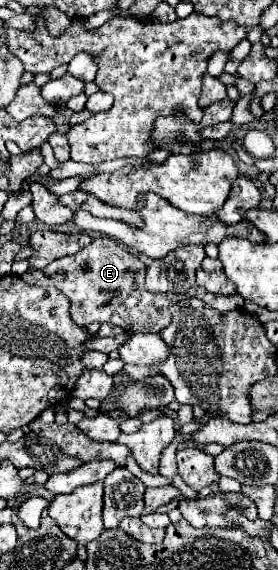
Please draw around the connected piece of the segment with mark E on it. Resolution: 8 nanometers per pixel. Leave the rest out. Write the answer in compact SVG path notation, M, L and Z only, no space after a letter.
M94 237L94 241L76 255L60 257L40 271L28 269L22 279L28 285L58 287L72 303L72 321L80 327L90 323L110 323L132 333L160 333L170 323L168 307L174 295L152 295L144 287L146 267L112 237Z

